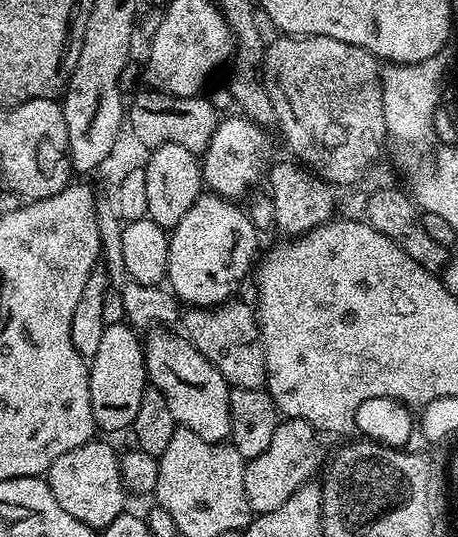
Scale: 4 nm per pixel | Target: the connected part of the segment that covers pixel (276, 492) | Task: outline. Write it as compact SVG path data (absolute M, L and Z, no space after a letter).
M283 418L279 422L276 433L272 433L272 442L268 444L268 449L264 449L264 453L260 453L260 457L249 460L246 465L244 493L248 497L251 512L271 511L279 505L284 505L284 501L288 501L292 485L309 483L315 478L314 470L318 467L318 439L320 439L319 432L315 431L308 421Z

